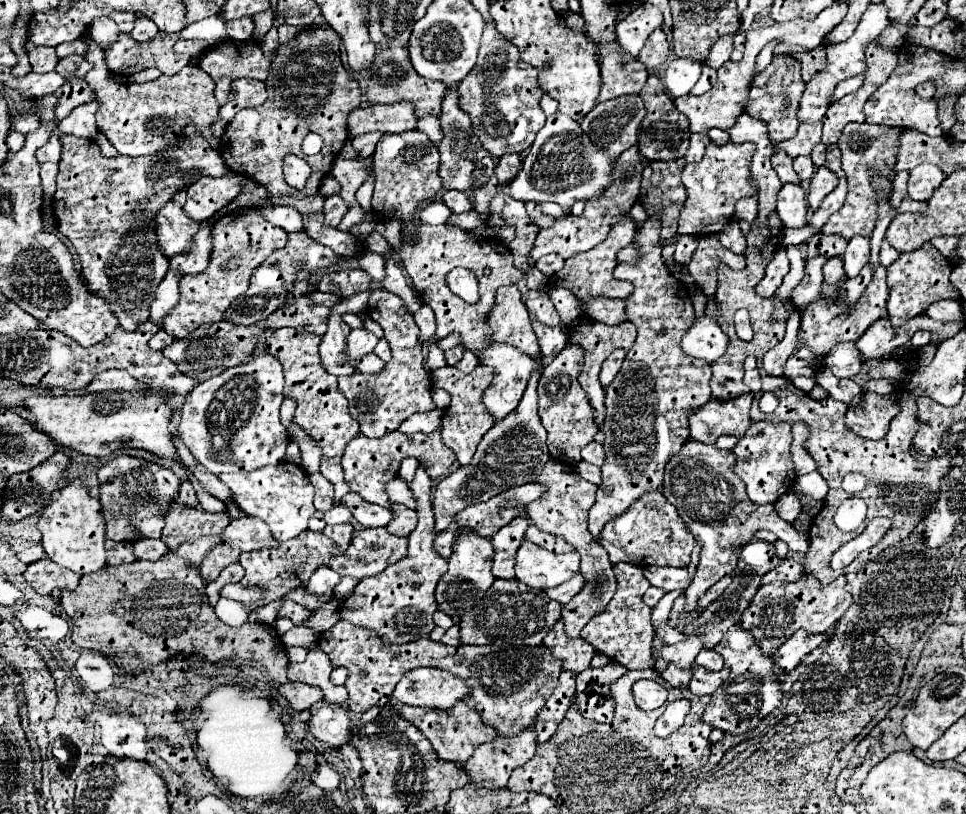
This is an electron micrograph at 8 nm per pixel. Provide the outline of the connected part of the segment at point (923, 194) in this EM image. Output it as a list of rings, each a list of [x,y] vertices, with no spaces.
[[[922,163],[922,165],[914,167],[914,169],[910,169],[908,195],[914,201],[928,201],[944,179],[946,179],[946,175],[936,165]]]

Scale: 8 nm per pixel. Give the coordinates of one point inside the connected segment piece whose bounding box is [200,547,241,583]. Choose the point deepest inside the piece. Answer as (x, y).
(221, 557)

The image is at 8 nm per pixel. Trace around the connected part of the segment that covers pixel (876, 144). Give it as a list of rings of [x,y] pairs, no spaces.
[[[848,123],[838,139],[838,147],[842,151],[842,167],[848,177],[848,197],[844,205],[830,215],[822,233],[838,233],[844,239],[852,239],[854,235],[870,237],[874,223],[876,223],[876,193],[870,185],[870,171],[878,171],[894,179],[894,157],[896,157],[896,143],[902,129],[882,127],[882,125],[868,125],[868,123]]]

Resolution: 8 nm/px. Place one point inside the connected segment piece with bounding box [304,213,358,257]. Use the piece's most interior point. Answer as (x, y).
(346, 244)

